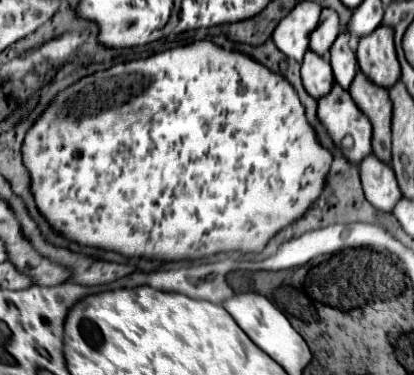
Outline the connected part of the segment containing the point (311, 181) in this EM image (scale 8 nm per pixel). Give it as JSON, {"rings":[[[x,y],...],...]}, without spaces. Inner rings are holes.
{"rings":[[[199,41],[193,45],[157,53],[147,59],[115,65],[107,71],[89,75],[79,83],[71,85],[69,89],[61,91],[57,99],[49,105],[49,109],[39,117],[39,121],[29,129],[23,141],[23,159],[27,171],[31,173],[31,189],[37,207],[49,217],[51,225],[61,235],[81,245],[123,253],[125,257],[147,257],[147,259],[163,259],[163,261],[197,259],[221,251],[243,251],[243,253],[263,251],[267,241],[279,229],[299,219],[307,211],[307,207],[319,197],[327,169],[331,165],[331,153],[319,145],[311,125],[307,123],[305,109],[299,103],[299,97],[293,93],[293,87],[285,79],[281,79],[281,75],[271,73],[261,63],[241,53],[225,51],[209,41]],[[115,91],[141,91],[141,93],[137,95],[131,93],[125,97],[125,101],[115,105]]]}

